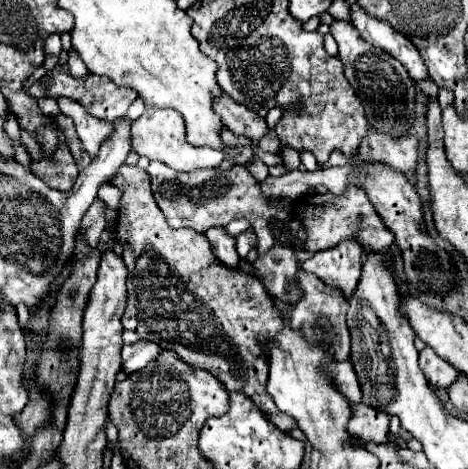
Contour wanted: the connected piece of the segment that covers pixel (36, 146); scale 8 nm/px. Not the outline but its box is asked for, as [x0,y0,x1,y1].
[23,132,77,190]

